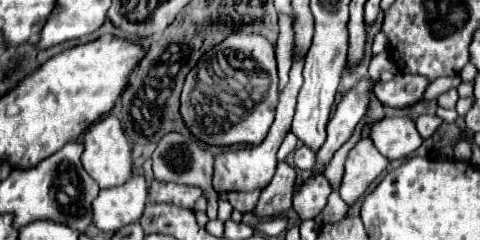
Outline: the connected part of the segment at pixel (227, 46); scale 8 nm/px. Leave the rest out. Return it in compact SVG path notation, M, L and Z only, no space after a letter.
M231 34L211 52L203 54L187 74L181 92L181 114L189 130L209 146L259 144L273 124L277 102L275 48L257 34Z

